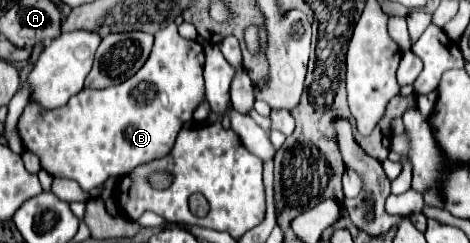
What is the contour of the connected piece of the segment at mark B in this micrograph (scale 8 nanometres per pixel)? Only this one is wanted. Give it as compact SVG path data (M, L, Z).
M170 23L154 37L156 41L148 61L134 77L126 79L122 85L108 89L82 89L68 101L66 107L48 109L46 113L42 113L42 105L34 105L34 101L26 105L16 123L16 133L20 135L22 147L38 155L46 173L52 177L74 179L84 191L92 191L102 187L108 177L122 177L124 173L132 171L132 167L170 153L178 131L186 121L192 119L194 109L204 97L204 49L198 41L182 39L178 35L176 23Z

